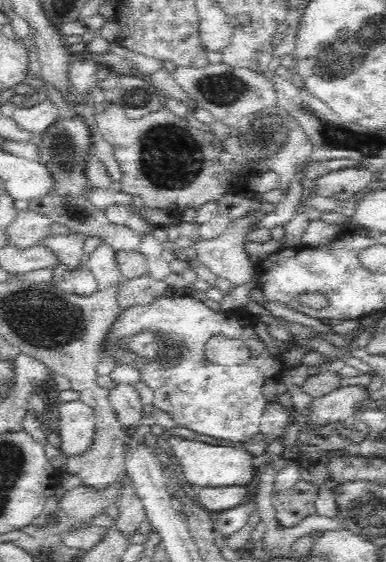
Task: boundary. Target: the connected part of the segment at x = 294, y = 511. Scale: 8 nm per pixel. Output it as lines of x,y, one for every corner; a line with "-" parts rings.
299,480
294,488
277,494
272,498
272,506
276,509
276,519
279,524
289,528
306,516
315,514
315,498
317,498
317,488
303,480

